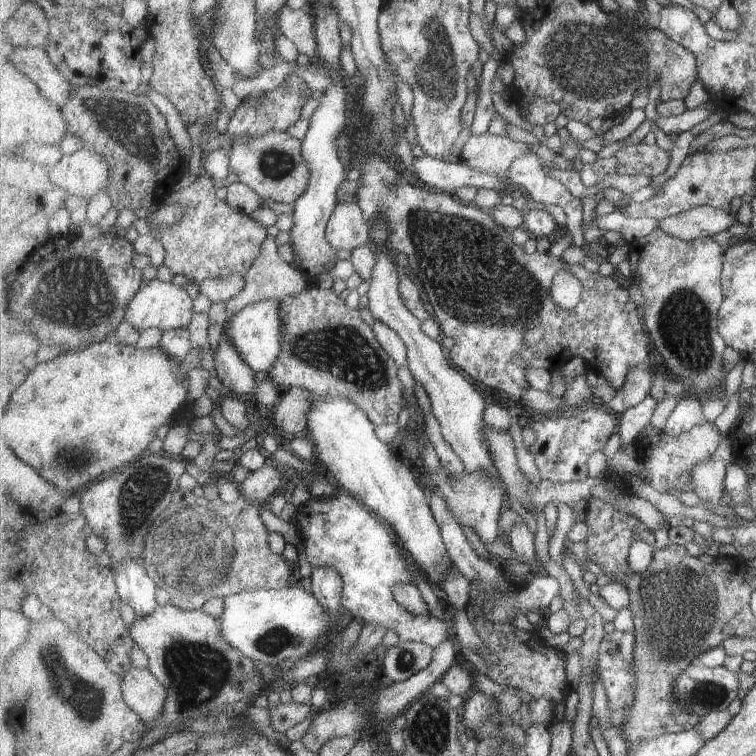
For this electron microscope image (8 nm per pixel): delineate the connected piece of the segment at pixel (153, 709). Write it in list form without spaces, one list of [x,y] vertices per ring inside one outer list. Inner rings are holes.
[[[132,667],[122,677],[125,703],[147,724],[165,711],[168,689],[148,670]]]

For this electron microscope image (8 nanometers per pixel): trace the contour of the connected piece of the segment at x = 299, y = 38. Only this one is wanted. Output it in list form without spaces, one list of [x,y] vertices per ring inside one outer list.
[[[286,5],[279,13],[278,29],[296,47],[298,53],[317,60],[319,44],[315,31],[315,19],[310,8],[295,10]]]

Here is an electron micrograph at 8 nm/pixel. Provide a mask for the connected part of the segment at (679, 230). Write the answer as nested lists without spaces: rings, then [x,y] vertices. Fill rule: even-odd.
[[[711,206],[693,208],[688,212],[659,219],[663,232],[682,240],[708,238],[729,230],[737,218],[726,209],[715,209]]]

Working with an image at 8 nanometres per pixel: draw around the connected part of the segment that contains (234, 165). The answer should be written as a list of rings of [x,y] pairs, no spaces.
[[[206,128],[200,140],[202,153],[206,155],[224,148],[230,157],[230,171],[236,173],[239,182],[248,185],[261,199],[295,204],[303,192],[308,190],[310,169],[302,154],[302,140],[297,140],[286,132],[272,131],[257,137],[239,137],[228,132],[207,132],[207,129],[209,128]]]

